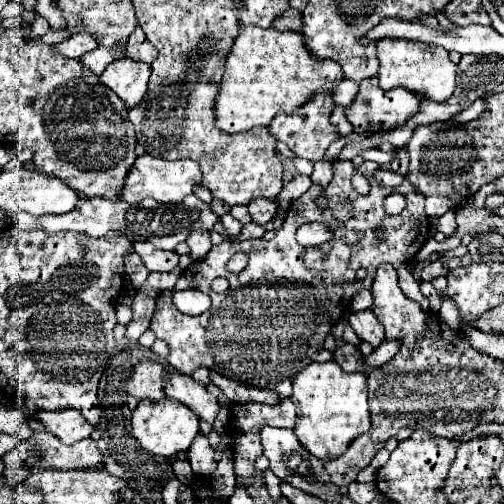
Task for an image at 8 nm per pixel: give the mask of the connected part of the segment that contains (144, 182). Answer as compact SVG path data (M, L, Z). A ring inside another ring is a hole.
M142 154L136 158L134 166L130 168L126 182L120 190L120 200L124 202L142 202L144 198L154 198L156 202L180 202L180 198L188 196L192 192L192 186L200 184L202 172L200 166L194 160L160 160L152 158L148 154Z

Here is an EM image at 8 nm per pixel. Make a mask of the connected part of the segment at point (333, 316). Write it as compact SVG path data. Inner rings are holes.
M396 148L396 156L388 164L362 162L358 170L364 172L364 176L368 178L368 182L372 186L372 190L370 190L372 196L368 198L368 202L366 202L366 198L356 198L356 190L350 184L354 164L352 162L336 162L334 178L326 188L312 186L306 194L302 194L296 202L290 204L290 208L286 212L286 218L284 218L284 224L282 224L280 230L276 230L274 240L270 240L270 242L266 242L262 238L260 240L246 240L246 242L224 240L224 242L212 246L208 258L204 258L200 262L192 262L184 270L184 274L180 276L178 284L188 284L186 288L196 288L196 290L202 290L202 292L210 294L212 306L210 306L208 312L204 312L196 318L188 318L188 316L180 314L176 310L176 306L172 304L172 292L160 294L160 298L156 300L156 312L152 316L150 330L154 330L154 334L160 340L168 342L168 346L170 346L168 364L172 368L176 368L178 372L184 372L184 374L192 374L200 366L210 368L214 372L218 368L218 372L222 372L222 374L244 374L242 378L236 378L236 382L244 382L244 378L248 378L248 382L244 382L246 386L274 390L278 396L290 396L292 394L292 378L288 378L288 362L292 362L292 360L296 360L296 362L304 362L304 360L308 360L308 362L328 362L328 360L332 360L332 352L324 348L324 340L326 340L326 334L330 332L330 328L336 322L340 322L342 314L348 312L352 296L356 292L360 292L364 286L368 286L368 288L372 286L374 272L378 270L380 264L390 262L396 268L408 266L414 260L416 252L426 242L428 230L430 230L428 216L424 214L424 196L414 194L414 188L410 186L408 180L404 180L400 186L396 186L396 192L408 194L408 204L402 210L402 214L388 216L378 208L376 202L372 202L372 198L382 198L382 200L386 198L384 186L374 182L374 172L376 170L394 170L394 172L402 174L404 178L408 176L408 152L406 152L406 148ZM320 194L328 198L326 212L316 206L316 198ZM326 218L334 220L334 222L322 222L322 224L328 224L332 228L334 240L330 240L322 246L316 246L316 248L304 248L296 242L296 238L294 238L296 224L306 224L306 222L312 222L312 220L326 220ZM378 226L384 228L384 240L382 242L378 242L378 238L376 238L376 228ZM236 252L246 252L250 256L250 262L248 262L246 270L240 272L240 274L232 274L232 272L226 270L226 262ZM324 254L328 256L326 260L322 260ZM358 268L366 268L366 272L368 272L366 280L362 280L362 282L354 274ZM218 276L222 276L230 282L230 290L224 292L224 294L216 294L216 292L210 290L212 280L218 278Z

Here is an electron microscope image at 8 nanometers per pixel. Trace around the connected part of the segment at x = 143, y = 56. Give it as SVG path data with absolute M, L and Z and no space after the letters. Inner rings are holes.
M136 26L136 30L128 36L128 40L126 40L126 52L136 62L152 64L152 58L156 58L156 50L146 40L146 34L144 34L144 30L140 26Z

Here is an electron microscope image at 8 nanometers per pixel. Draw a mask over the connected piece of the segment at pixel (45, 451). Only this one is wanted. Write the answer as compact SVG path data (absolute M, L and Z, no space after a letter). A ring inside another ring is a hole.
M34 432L30 438L20 440L16 450L4 454L2 462L4 462L4 480L10 486L20 486L36 470L44 470L44 468L52 468L52 470L80 470L80 468L84 468L86 470L92 466L94 468L102 466L104 458L92 438L80 440L74 446L66 446L64 442L60 442L56 436L52 436L48 432Z

